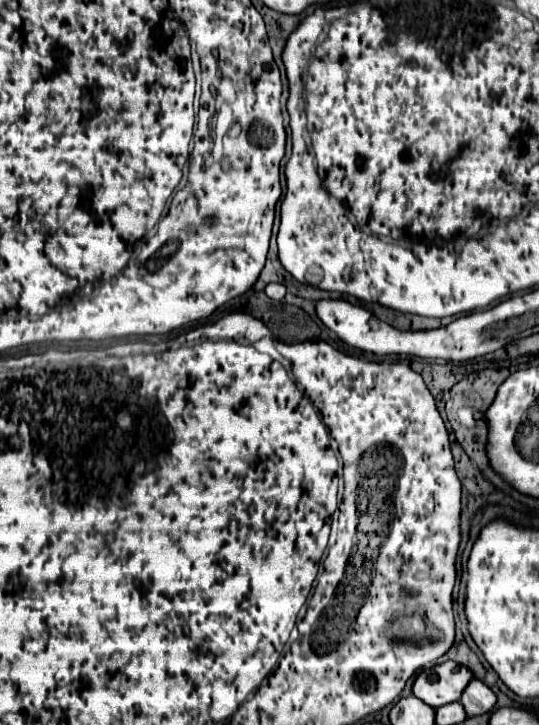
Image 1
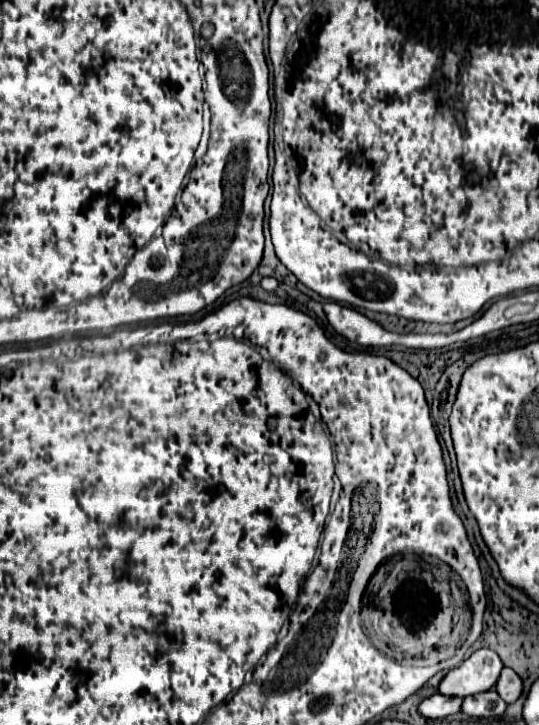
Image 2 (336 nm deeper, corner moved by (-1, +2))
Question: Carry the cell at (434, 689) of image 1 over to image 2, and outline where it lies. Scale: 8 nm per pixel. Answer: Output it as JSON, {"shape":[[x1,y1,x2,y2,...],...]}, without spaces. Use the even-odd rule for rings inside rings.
{"shape":[[478,649,442,679,440,693,464,699,468,695,490,691,496,685,502,667,500,657,492,649]]}

